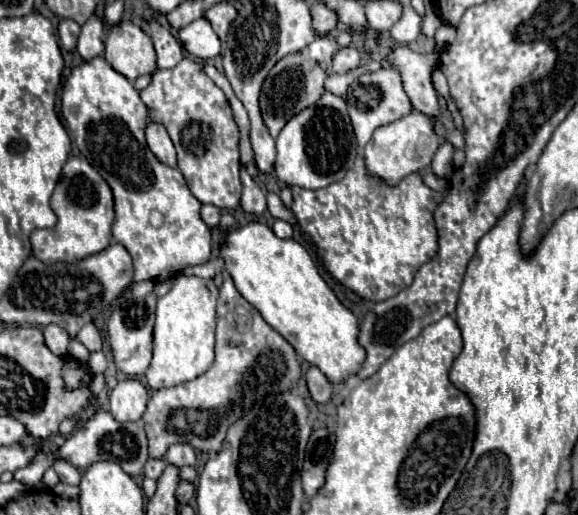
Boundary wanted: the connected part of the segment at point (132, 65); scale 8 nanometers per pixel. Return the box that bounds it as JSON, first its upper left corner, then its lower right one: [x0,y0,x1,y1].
[104,22,156,82]

